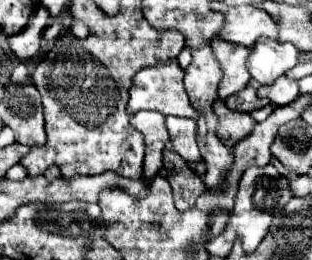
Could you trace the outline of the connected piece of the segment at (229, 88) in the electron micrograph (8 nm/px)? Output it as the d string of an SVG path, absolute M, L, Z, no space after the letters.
M214 38L214 42L210 42L210 46L212 46L212 52L224 74L218 84L218 98L228 100L230 96L238 94L240 90L244 90L248 86L250 74L246 70L246 58L248 58L250 50L242 48L242 46L234 46L230 42L222 42L220 38Z

